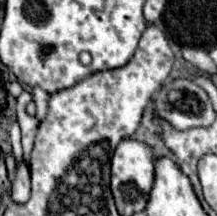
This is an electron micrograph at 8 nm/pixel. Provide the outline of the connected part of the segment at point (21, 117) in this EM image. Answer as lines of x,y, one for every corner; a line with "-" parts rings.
22,91
22,95
18,97
18,105
16,105
16,111
18,111
18,123
20,123
20,129
22,129
22,147
24,147
24,159
30,167
30,151
34,147
34,135
38,131
38,119
36,117
30,117
26,113
26,105
28,101
32,101
32,95
28,91

